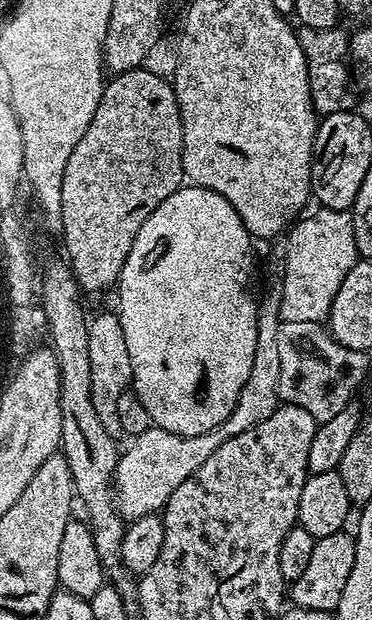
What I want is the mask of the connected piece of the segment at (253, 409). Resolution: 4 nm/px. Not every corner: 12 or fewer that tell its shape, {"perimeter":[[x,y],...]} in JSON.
{"perimeter":[[273,244],[236,409],[196,437],[151,425],[118,456],[123,520],[161,512],[224,441],[280,405],[286,244]]}

